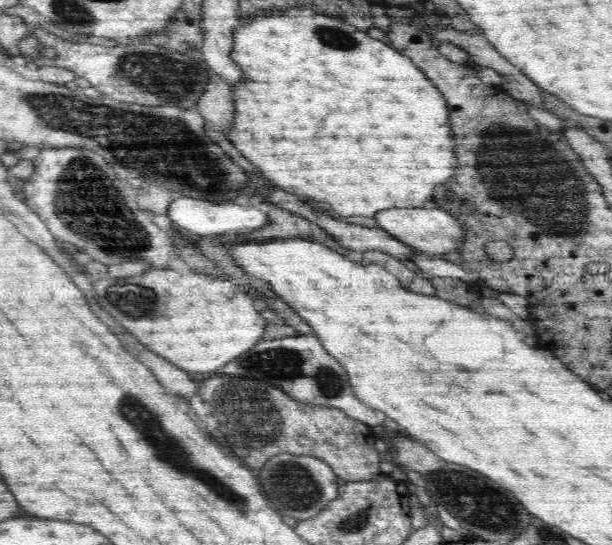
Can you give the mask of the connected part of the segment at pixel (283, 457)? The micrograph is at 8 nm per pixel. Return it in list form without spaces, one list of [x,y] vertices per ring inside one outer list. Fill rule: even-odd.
[[[285,452],[271,456],[264,466],[259,478],[263,484],[263,490],[269,502],[275,506],[275,510],[285,516],[291,516],[297,520],[313,518],[334,498],[337,498],[340,488],[337,484],[338,476],[325,460]]]

